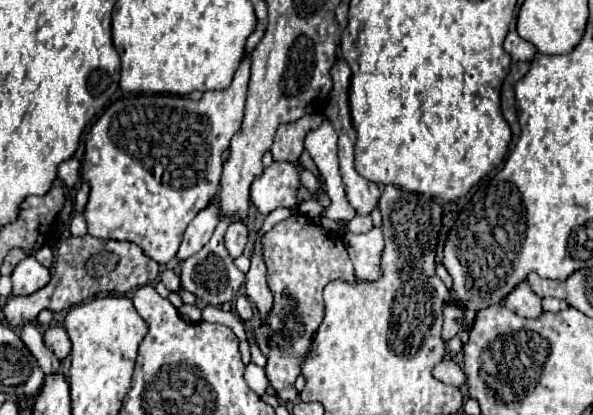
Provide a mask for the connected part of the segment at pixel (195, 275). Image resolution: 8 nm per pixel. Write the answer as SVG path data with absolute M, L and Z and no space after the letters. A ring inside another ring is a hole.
M221 219L213 237L209 239L209 243L199 253L195 253L187 261L183 261L183 265L181 265L181 273L179 273L181 289L193 293L199 299L201 307L203 305L221 307L223 303L231 303L235 299L239 287L245 283L245 275L235 267L235 263L231 261L225 245L223 245L223 235L225 235L227 227L229 227L229 219Z

